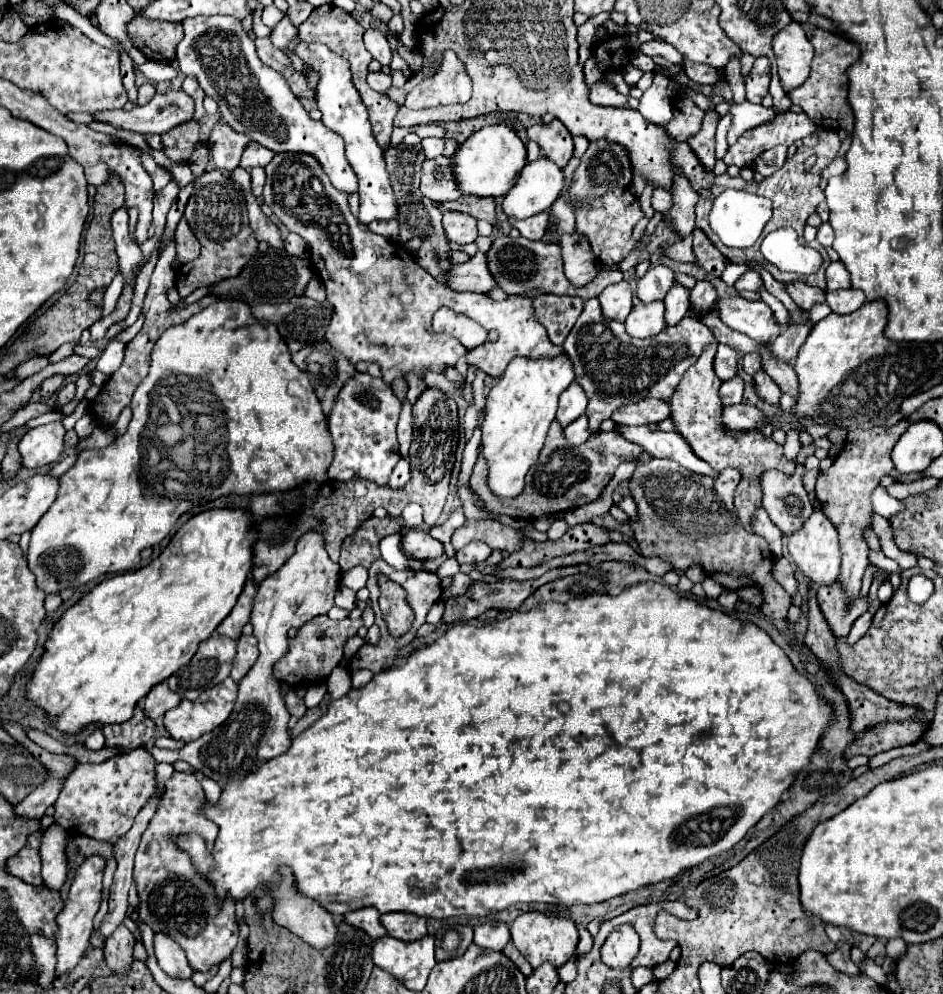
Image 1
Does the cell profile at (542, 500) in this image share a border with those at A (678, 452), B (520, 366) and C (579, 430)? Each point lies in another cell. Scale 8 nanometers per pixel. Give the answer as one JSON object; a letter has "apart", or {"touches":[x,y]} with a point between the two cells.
{"A":{"touches":[629,440]},"B":{"touches":[528,470]},"C":{"touches":[570,442]}}

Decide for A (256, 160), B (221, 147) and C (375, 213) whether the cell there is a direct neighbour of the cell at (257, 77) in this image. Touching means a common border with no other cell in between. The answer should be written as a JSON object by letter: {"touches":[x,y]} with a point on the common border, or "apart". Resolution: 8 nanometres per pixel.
{"A":{"touches":[263,146]},"B":{"touches":[235,130]},"C":{"touches":[344,152]}}

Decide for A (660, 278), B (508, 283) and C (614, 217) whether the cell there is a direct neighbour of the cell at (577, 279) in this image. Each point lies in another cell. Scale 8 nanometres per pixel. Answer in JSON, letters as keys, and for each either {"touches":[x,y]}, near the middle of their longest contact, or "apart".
{"A":"apart","B":{"touches":[565,273]},"C":{"touches":[587,240]}}

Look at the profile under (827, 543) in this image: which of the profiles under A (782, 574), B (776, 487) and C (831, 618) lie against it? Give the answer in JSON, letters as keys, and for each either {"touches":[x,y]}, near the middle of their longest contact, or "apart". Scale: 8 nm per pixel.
{"A":{"touches":[792,562]},"B":{"touches":[801,527]},"C":{"touches":[826,585]}}

